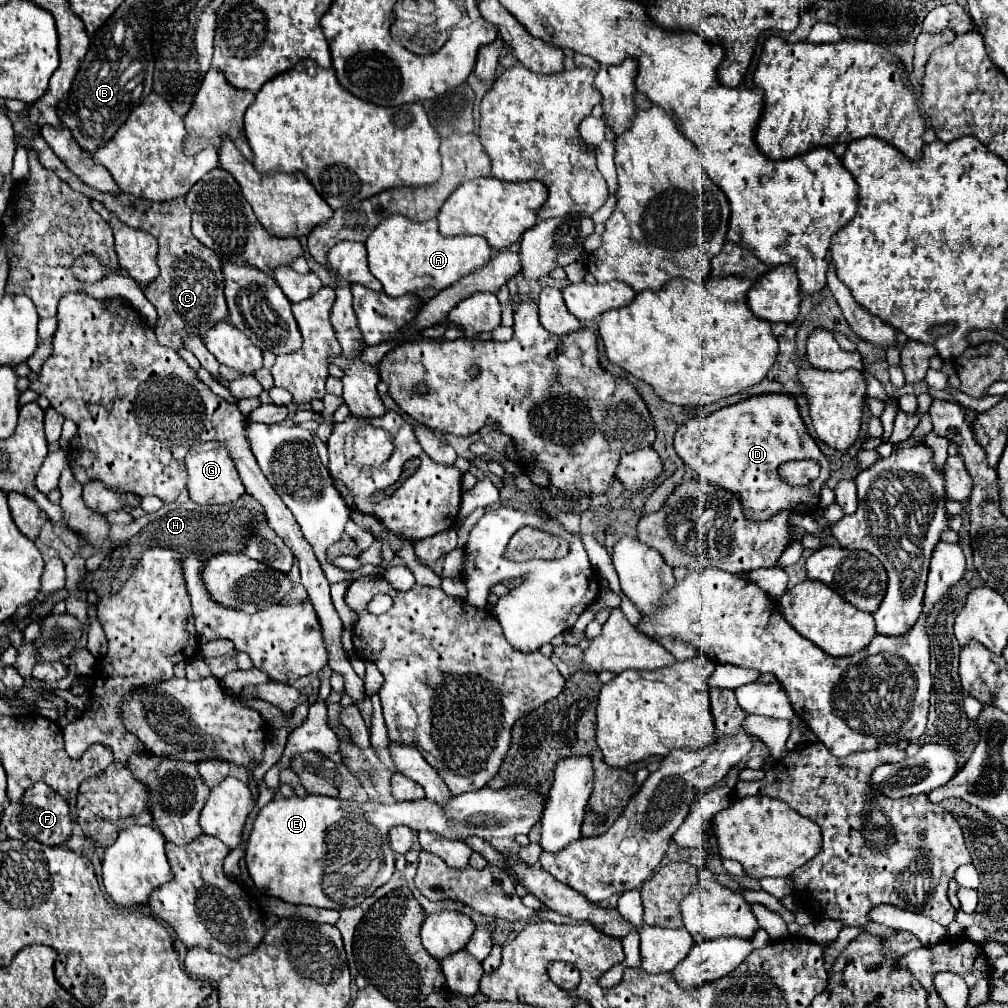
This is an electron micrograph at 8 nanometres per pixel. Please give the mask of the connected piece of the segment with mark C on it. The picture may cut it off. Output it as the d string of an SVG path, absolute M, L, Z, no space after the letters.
M24 129L20 133L20 139L22 139L26 149L32 149L32 151L38 153L38 161L46 169L54 171L74 191L80 191L88 199L96 199L96 201L104 203L106 209L110 213L116 213L116 217L124 225L128 225L132 229L146 231L146 233L150 233L158 239L158 245L160 245L160 251L158 251L160 275L156 277L156 281L152 281L150 285L144 287L146 299L158 311L158 323L154 327L158 343L178 351L178 349L184 349L184 341L182 341L180 333L188 333L188 335L194 335L194 337L202 339L202 331L206 331L206 327L210 327L210 323L228 321L228 307L226 307L226 299L224 299L222 261L212 249L204 247L192 235L192 231L190 231L190 209L184 203L184 197L156 203L156 201L148 201L148 199L142 199L142 197L126 195L126 193L120 193L118 197L114 197L110 193L100 193L100 191L92 189L90 185L82 183L72 171L68 171L68 167L54 155L54 151L48 147L48 143L42 139L40 133Z

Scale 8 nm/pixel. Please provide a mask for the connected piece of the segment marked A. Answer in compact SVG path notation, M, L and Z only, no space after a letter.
M392 215L384 219L372 235L366 239L370 273L382 283L386 295L418 295L418 299L428 301L446 287L454 285L470 271L476 271L494 255L492 247L484 237L460 235L442 237L438 233L438 221L430 219L426 223L414 223L402 215Z

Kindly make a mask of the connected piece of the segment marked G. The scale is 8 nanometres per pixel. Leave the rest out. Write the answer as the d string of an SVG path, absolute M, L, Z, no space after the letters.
M200 443L186 455L188 469L188 493L198 505L224 505L240 499L246 491L238 477L238 471L222 443Z

